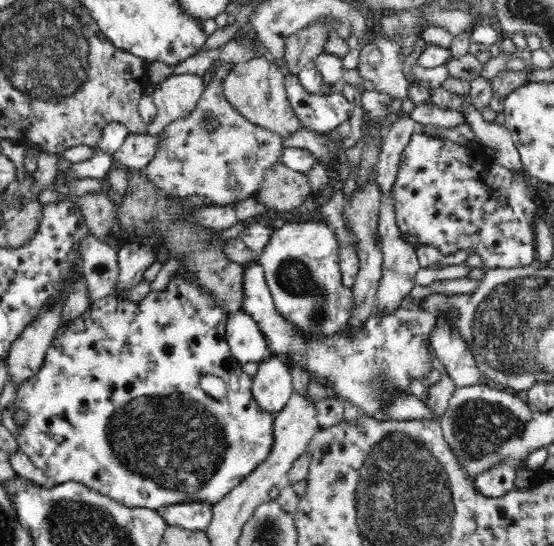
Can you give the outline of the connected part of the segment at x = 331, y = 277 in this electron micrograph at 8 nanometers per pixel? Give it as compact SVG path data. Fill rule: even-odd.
M327 222L285 223L275 229L271 242L256 258L264 268L267 286L280 313L312 335L340 331L353 318L356 294L345 286L340 271L340 246Z

